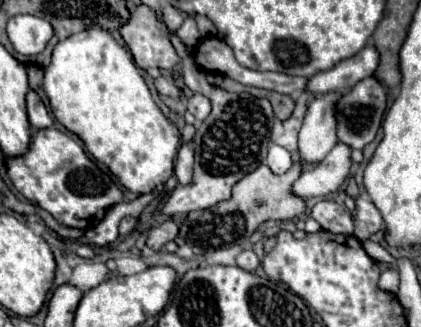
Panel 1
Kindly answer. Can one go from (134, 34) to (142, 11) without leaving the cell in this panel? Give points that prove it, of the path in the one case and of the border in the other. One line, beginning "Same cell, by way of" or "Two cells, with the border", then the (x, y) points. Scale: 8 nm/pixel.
Same cell, by way of (139, 23)

